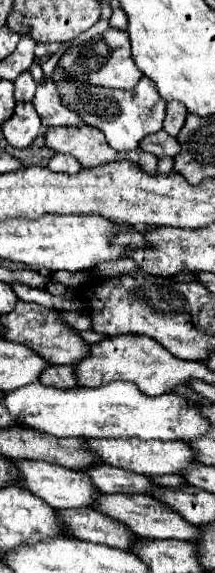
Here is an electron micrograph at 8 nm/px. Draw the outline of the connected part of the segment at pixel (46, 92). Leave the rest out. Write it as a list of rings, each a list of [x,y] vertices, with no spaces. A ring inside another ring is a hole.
[[[67,49],[57,51],[50,59],[42,65],[43,73],[46,77],[46,82],[41,86],[37,86],[35,98],[31,100],[31,104],[35,106],[41,124],[43,126],[81,126],[83,122],[79,122],[77,114],[71,114],[71,110],[67,110],[61,102],[59,96],[55,94],[55,86],[51,86],[51,74],[57,65],[60,57]]]

